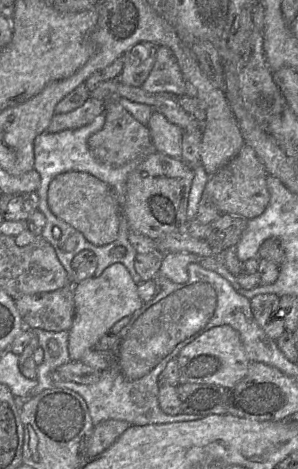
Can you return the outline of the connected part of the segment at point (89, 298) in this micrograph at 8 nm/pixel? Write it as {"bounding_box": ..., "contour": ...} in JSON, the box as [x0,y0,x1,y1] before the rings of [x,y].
{"bounding_box":[68,263,144,361],"contour":[[[121,263],[110,265],[99,277],[93,276],[74,285],[75,315],[68,331],[68,351],[71,361],[80,361],[115,323],[126,316],[132,316],[144,302],[138,295],[138,285]]]}

